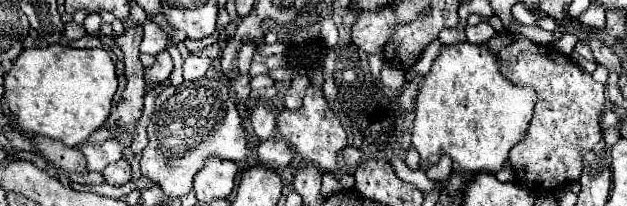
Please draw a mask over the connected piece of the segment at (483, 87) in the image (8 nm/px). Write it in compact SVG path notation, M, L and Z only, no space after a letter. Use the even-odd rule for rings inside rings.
M460 42L440 50L432 62L430 72L422 78L416 100L412 144L418 150L422 162L426 162L426 158L432 154L448 154L460 170L496 172L502 168L502 164L508 160L508 152L516 146L516 142L522 140L526 132L536 104L536 92L530 86L516 86L498 72L498 56L492 54L486 44Z

